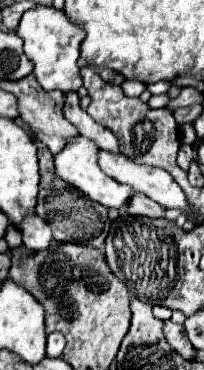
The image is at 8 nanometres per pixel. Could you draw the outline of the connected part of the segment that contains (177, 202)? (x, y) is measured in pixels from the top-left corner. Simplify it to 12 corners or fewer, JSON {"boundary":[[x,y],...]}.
{"boundary":[[99,150],[99,168],[165,208],[187,210],[179,184],[163,168]]}

